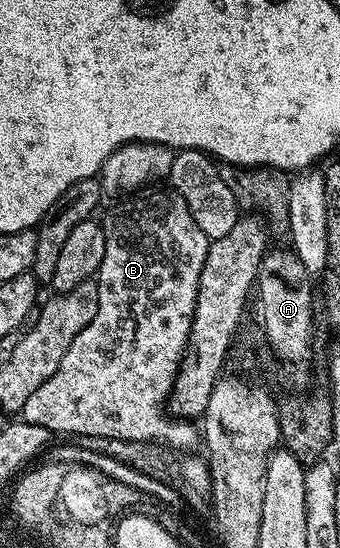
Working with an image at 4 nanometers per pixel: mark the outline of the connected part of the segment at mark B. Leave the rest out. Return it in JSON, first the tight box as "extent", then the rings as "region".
{"extent":[21,187,209,451],"region":[[[170,187],[140,191],[112,205],[115,206],[108,211],[107,218],[101,221],[105,231],[105,259],[101,259],[97,274],[97,315],[93,315],[93,323],[73,339],[69,351],[65,351],[65,359],[61,359],[61,367],[25,399],[21,417],[37,427],[45,427],[52,435],[76,433],[79,439],[108,437],[152,441],[172,451],[191,451],[195,444],[200,444],[200,430],[196,426],[194,429],[190,420],[169,415],[165,406],[189,349],[191,316],[195,313],[209,238],[197,227],[193,215],[189,215],[185,199]]]}

